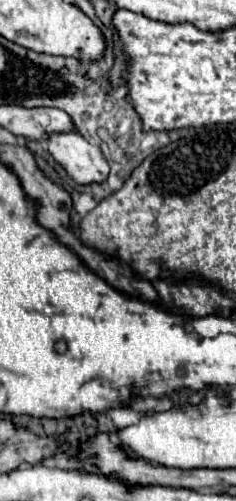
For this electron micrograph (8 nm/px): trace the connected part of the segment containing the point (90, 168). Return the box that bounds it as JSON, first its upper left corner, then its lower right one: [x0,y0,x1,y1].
[47,130,109,184]

